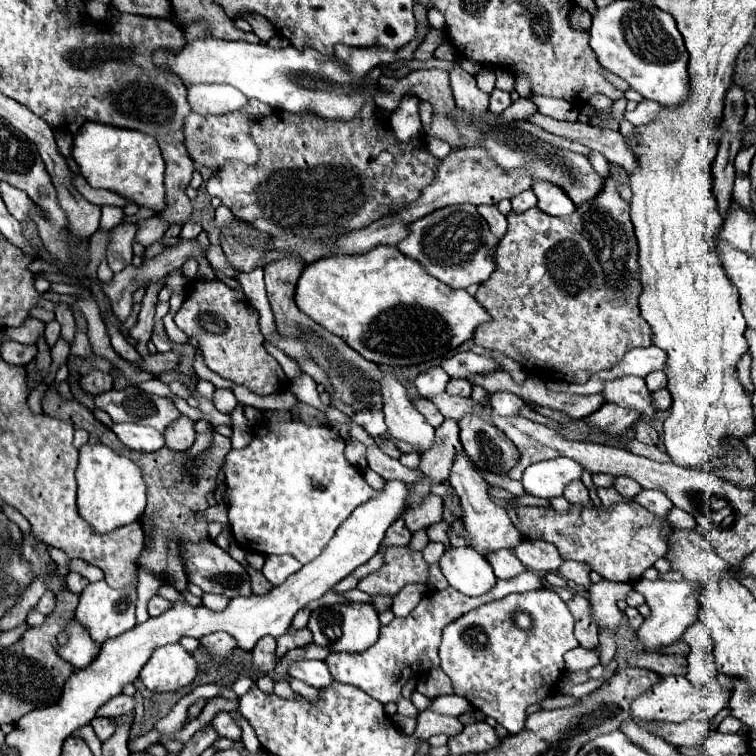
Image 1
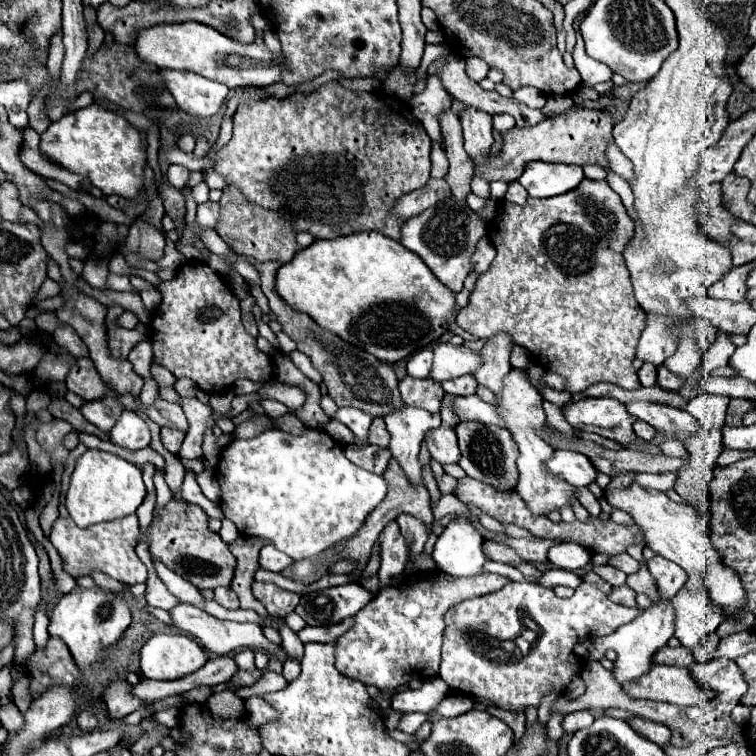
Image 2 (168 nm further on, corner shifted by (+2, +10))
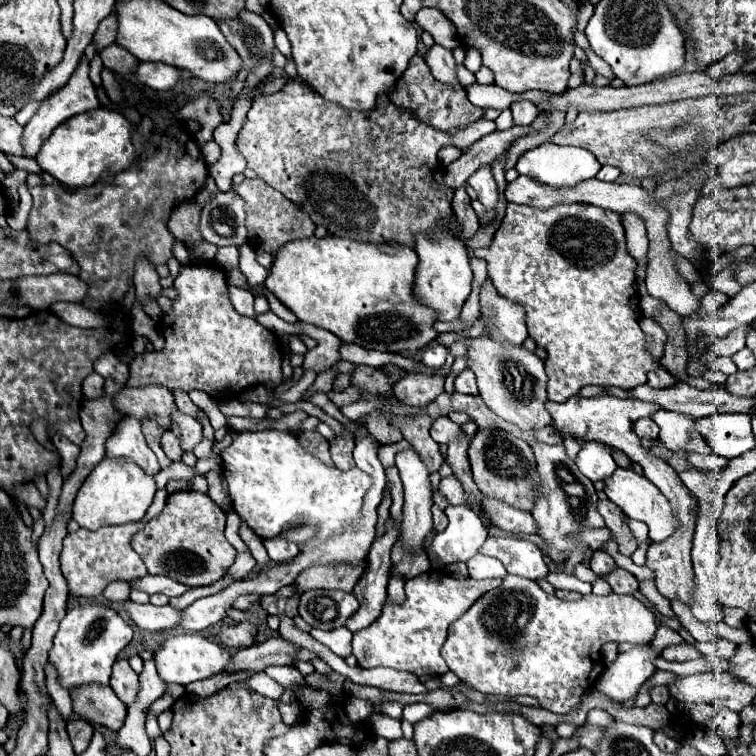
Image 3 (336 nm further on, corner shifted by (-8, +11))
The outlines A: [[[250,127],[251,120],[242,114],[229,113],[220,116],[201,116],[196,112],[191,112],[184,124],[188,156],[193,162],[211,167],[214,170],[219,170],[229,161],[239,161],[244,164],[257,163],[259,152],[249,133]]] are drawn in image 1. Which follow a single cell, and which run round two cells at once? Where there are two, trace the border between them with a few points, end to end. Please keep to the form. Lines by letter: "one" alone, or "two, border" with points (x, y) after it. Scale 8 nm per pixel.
A: one

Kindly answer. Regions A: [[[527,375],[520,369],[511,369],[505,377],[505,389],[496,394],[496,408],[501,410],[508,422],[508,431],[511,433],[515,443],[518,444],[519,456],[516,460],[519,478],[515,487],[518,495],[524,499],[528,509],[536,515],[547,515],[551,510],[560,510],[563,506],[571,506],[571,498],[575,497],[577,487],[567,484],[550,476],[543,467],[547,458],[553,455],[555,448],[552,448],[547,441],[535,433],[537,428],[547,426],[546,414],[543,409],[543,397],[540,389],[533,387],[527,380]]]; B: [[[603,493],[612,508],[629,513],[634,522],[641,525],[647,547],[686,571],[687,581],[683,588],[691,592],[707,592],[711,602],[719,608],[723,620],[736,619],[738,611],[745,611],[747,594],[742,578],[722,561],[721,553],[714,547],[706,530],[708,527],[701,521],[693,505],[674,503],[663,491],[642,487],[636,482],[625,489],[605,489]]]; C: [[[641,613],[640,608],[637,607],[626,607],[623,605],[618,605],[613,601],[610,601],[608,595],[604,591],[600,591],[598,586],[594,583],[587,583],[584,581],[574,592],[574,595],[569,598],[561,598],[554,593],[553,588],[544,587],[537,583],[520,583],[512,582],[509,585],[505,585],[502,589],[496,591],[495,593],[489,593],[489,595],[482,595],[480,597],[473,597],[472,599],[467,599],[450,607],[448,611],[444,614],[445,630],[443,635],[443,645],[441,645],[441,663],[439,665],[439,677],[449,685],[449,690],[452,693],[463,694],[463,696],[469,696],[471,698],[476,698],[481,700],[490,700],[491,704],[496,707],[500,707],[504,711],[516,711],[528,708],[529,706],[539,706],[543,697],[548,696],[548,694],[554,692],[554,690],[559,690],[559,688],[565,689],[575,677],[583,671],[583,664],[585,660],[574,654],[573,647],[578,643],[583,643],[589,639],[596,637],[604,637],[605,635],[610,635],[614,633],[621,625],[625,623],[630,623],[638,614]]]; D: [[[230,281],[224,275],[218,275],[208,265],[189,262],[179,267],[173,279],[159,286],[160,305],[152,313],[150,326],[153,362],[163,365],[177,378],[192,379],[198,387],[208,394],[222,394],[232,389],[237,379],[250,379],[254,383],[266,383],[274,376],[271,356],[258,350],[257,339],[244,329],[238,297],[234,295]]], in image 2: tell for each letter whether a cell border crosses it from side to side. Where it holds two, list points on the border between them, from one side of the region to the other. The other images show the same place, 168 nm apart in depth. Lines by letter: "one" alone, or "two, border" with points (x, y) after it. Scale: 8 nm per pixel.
A: one
B: one
C: one
D: one

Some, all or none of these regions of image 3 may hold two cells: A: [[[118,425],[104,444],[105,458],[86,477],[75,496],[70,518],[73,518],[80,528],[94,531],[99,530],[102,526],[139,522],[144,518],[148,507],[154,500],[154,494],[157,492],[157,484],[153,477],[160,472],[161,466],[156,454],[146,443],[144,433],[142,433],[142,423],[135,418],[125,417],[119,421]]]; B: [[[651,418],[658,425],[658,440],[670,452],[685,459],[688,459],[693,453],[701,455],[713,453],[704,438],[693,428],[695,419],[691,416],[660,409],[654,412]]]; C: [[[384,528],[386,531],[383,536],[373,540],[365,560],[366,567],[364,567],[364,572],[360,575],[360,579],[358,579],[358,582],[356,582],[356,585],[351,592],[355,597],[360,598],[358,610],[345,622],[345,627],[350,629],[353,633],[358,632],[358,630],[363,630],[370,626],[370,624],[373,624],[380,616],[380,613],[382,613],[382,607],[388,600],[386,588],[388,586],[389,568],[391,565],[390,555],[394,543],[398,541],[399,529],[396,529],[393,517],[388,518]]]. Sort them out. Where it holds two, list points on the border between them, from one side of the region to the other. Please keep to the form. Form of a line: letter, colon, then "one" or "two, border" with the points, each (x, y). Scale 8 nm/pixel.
A: two, border (105, 457), (122, 458), (132, 461), (147, 475), (152, 477)
B: one
C: one

